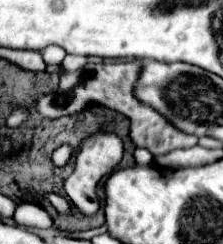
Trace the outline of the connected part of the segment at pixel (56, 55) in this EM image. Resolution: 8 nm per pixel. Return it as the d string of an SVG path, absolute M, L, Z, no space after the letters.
M47 47L47 49L43 51L43 61L45 61L47 65L51 65L51 63L61 63L63 57L65 57L65 51L61 51L61 47Z

